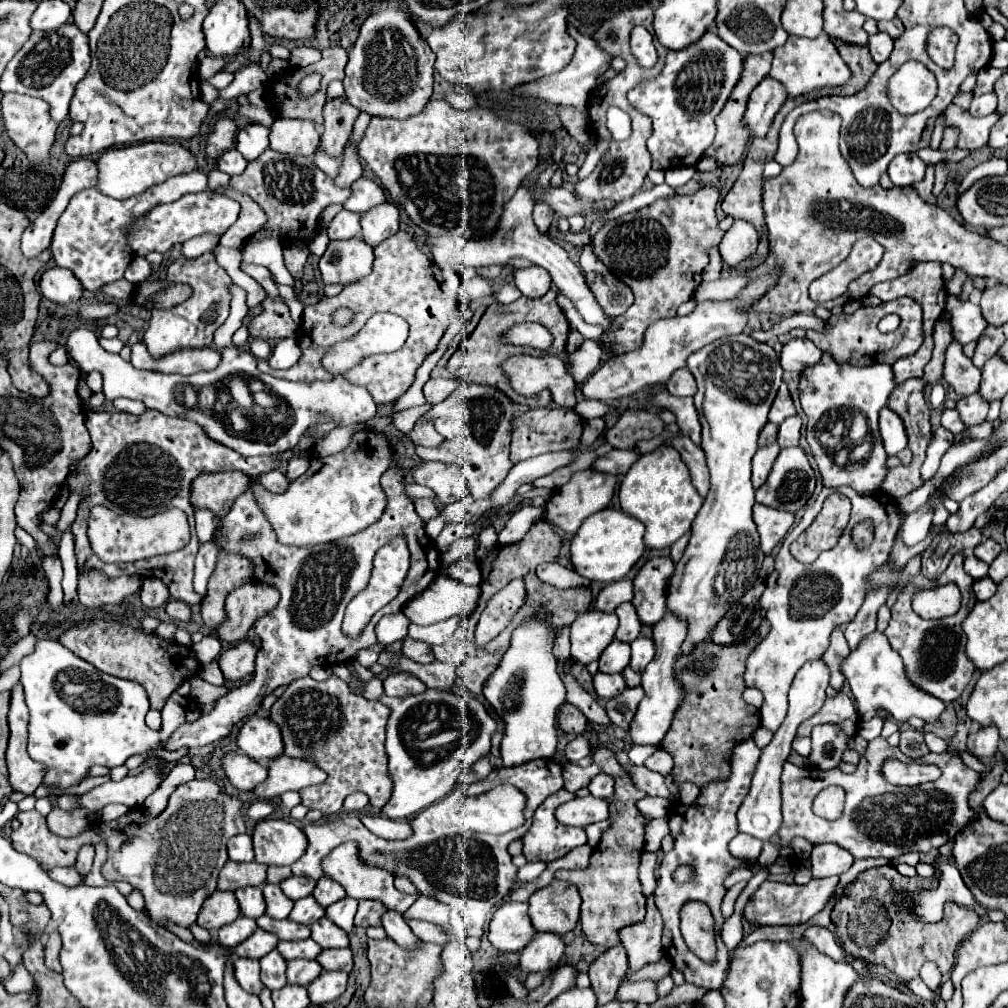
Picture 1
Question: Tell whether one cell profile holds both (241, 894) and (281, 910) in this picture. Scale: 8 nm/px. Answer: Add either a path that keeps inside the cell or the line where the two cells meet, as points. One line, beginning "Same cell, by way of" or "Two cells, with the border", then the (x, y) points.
Two cells, with the border (262, 886), (262, 892), (266, 901), (265, 914)

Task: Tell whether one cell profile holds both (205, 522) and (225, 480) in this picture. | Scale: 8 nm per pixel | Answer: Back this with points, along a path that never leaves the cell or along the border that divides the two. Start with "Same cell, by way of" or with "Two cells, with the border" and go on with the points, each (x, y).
Two cells, with the border (194, 510), (208, 509), (209, 511), (212, 511), (214, 513), (214, 518), (216, 518), (217, 521)

